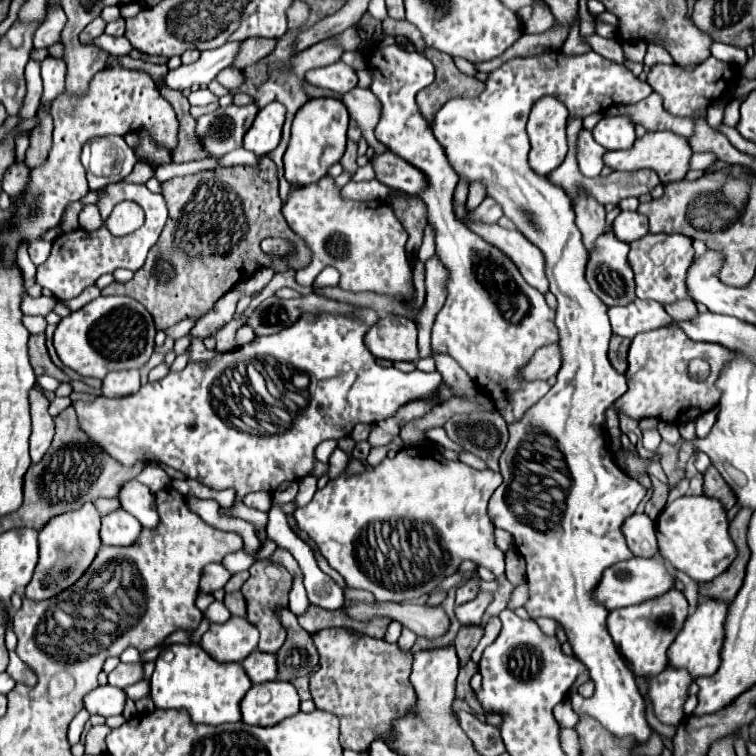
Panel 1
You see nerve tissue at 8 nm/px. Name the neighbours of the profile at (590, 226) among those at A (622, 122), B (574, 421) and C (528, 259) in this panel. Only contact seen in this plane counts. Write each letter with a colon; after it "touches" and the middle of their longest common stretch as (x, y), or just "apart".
A: apart
B: touches (578, 229)
C: apart

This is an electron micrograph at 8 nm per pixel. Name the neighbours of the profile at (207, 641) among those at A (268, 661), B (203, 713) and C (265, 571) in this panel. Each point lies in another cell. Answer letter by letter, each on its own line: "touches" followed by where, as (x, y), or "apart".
A: touches (249, 654)
B: touches (216, 659)
C: touches (255, 627)

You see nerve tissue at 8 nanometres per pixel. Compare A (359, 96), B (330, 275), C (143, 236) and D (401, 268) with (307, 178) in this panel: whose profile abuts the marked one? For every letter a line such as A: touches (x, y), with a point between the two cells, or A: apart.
A: touches (345, 106)
B: apart
C: apart
D: touches (310, 183)

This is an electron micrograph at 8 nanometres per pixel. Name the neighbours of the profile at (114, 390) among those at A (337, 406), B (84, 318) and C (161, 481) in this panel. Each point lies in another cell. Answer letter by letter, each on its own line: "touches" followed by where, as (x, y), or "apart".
A: touches (121, 396)
B: touches (120, 369)
C: apart

